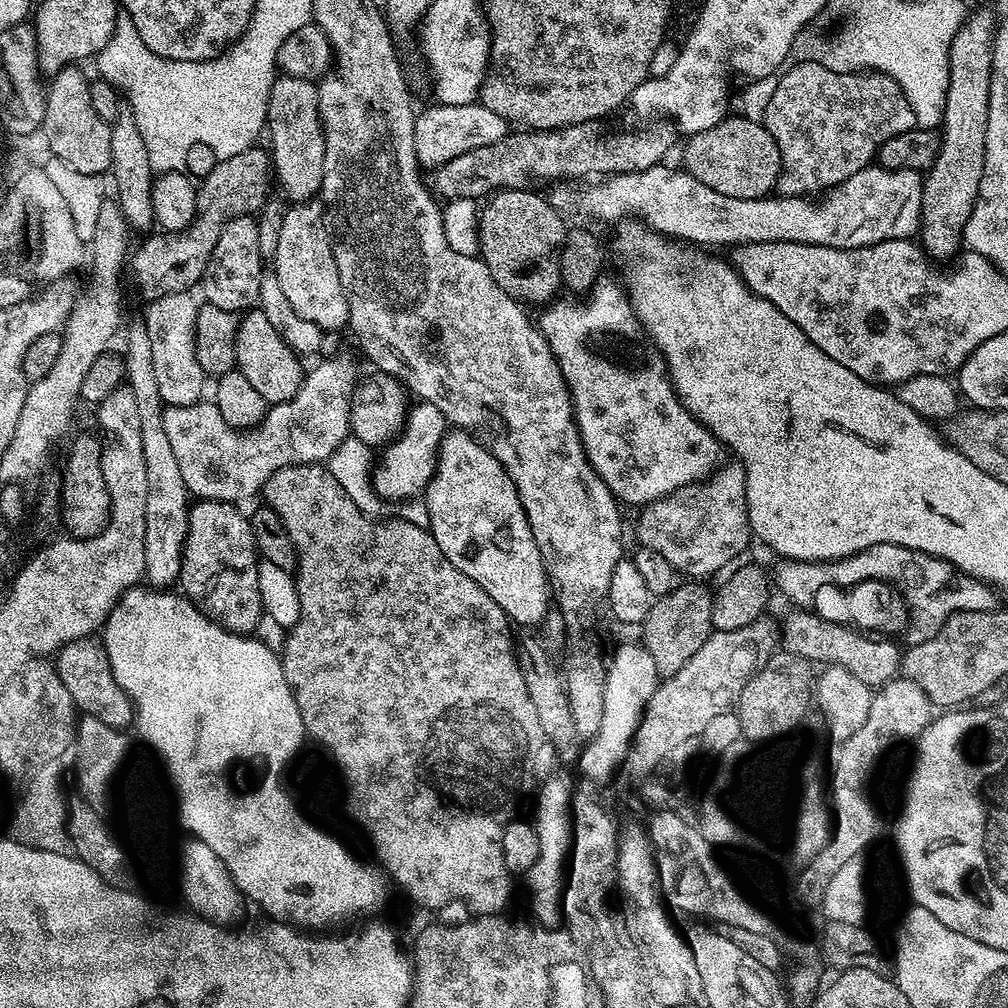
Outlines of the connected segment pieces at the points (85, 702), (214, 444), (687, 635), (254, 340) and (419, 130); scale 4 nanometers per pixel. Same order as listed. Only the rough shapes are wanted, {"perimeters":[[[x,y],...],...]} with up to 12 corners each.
{"perimeters":[[[97,637],[60,646],[54,667],[79,713],[129,727],[131,700]],[[204,406],[163,409],[193,497],[231,497],[222,421]],[[698,585],[657,597],[640,642],[677,673],[712,634]],[[243,313],[236,368],[269,405],[296,397],[301,357]],[[478,102],[414,118],[416,161],[435,170],[503,140],[509,123]]]}

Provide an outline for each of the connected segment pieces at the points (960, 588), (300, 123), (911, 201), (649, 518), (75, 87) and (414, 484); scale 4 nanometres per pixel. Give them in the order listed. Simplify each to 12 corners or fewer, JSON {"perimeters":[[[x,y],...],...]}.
{"perimeters":[[[897,544],[835,562],[784,560],[774,584],[808,606],[826,583],[905,588],[913,625],[993,611],[997,593],[947,560]],[[312,80],[268,89],[270,164],[292,202],[323,186]],[[869,166],[776,198],[770,235],[823,248],[915,237],[924,181]],[[738,462],[643,505],[639,543],[688,578],[748,548]],[[79,67],[51,77],[42,105],[51,155],[78,174],[112,166],[109,121]],[[423,402],[373,471],[375,495],[421,495],[447,420]]]}

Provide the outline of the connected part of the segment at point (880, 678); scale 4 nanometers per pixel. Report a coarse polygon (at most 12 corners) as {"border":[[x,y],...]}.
{"border":[[796,608],[782,624],[785,651],[839,665],[869,688],[895,679],[894,646]]}

